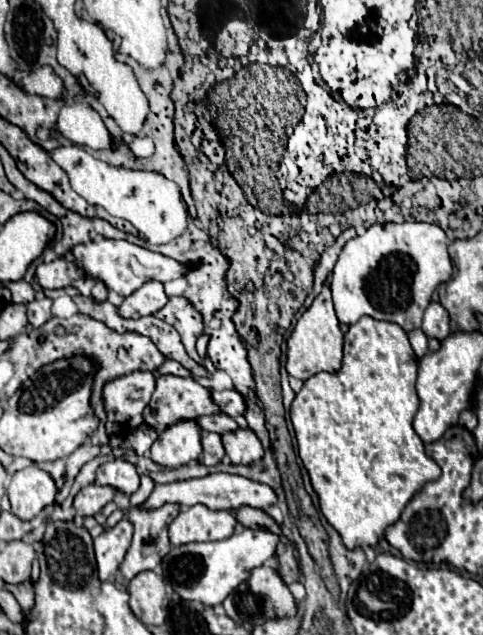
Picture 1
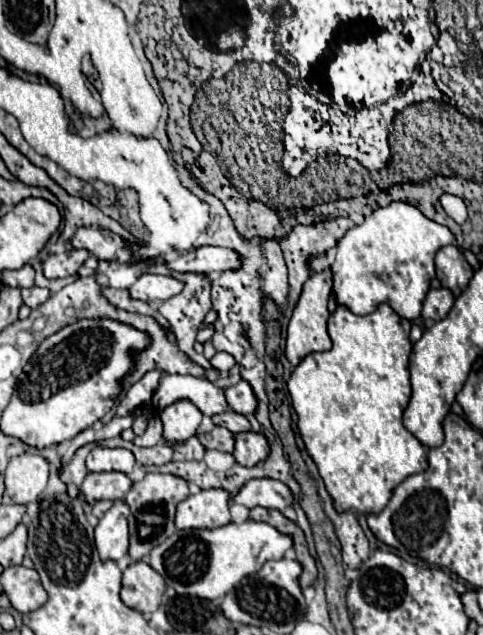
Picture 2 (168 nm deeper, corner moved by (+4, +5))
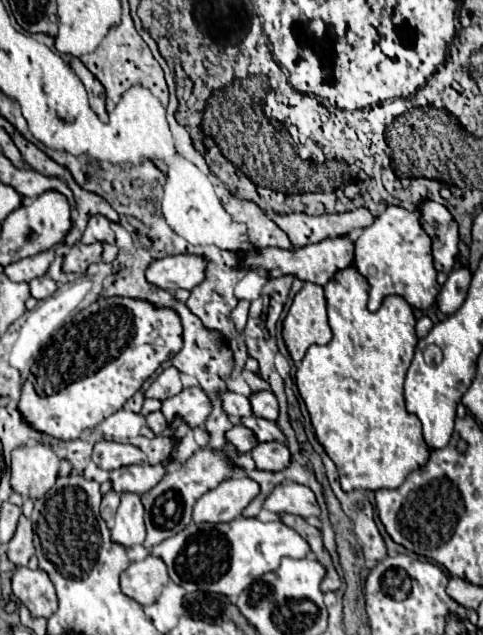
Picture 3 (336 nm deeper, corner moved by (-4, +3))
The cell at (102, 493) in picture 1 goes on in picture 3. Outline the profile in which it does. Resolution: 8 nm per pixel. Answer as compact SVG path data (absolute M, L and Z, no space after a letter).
M122 466L118 470L110 472L110 484L112 490L122 494L122 492L134 492L134 494L144 494L146 490L152 490L164 476L164 470L160 466Z

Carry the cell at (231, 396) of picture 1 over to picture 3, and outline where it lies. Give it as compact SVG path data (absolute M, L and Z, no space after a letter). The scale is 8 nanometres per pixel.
M270 390L254 392L250 396L250 404L252 404L254 416L266 418L266 420L276 420L278 418L278 402L276 402L276 396Z

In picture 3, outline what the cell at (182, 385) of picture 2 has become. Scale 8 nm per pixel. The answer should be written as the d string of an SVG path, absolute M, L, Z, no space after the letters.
M218 392L218 398L222 402L222 410L230 418L242 418L242 416L250 416L252 414L252 406L250 406L248 398L242 396L242 394L236 394L236 392Z

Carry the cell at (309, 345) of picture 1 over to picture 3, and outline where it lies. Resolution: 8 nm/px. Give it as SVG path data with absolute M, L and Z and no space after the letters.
M304 282L306 286L296 294L290 312L284 320L284 340L294 364L298 366L312 344L324 346L332 338L326 314L326 296L322 286Z

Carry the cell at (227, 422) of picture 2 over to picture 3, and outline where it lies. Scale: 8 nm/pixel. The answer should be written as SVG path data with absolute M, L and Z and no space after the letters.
M248 416L248 418L240 418L240 424L254 430L258 442L284 442L284 434L280 432L280 428L276 426L276 422L264 420L264 418L256 418L256 416Z

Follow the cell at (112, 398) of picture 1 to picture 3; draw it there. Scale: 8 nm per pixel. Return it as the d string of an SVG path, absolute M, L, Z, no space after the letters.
M170 366L166 368L152 384L150 388L144 392L146 398L156 398L156 400L166 400L166 398L172 398L176 394L182 392L182 382L180 382L180 372Z

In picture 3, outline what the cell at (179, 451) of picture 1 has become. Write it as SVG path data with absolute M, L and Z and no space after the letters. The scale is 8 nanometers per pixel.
M200 386L184 388L174 398L168 398L162 402L162 414L166 416L168 424L172 424L176 416L180 416L184 420L184 424L188 424L190 428L202 426L210 414L210 410L212 410L210 400L202 392Z

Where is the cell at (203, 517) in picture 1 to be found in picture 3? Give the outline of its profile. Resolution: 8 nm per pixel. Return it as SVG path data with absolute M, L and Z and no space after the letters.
M236 476L220 482L214 490L208 490L194 504L194 522L230 522L242 514L242 510L258 494L258 484L248 476Z

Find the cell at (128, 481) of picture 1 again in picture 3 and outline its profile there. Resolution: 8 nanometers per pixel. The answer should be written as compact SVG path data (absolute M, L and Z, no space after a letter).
M102 440L94 446L92 460L98 468L110 472L110 470L130 466L130 464L144 464L146 456L140 448L136 448L132 444L118 444L118 442Z

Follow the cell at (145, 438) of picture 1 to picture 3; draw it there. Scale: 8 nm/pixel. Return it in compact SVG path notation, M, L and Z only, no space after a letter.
M152 412L152 414L148 414L146 416L146 422L148 422L148 426L150 426L150 430L154 432L154 434L160 434L162 430L166 430L166 418L160 414L160 412Z

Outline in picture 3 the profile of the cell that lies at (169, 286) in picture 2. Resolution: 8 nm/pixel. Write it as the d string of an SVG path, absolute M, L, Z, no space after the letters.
M166 256L164 260L152 262L152 266L146 270L146 280L166 292L174 292L178 288L192 290L204 280L206 260L200 256Z

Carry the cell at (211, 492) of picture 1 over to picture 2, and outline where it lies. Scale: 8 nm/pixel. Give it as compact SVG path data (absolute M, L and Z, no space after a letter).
M254 478L232 498L232 502L244 504L248 508L264 506L264 508L274 508L274 510L282 512L288 506L292 506L294 494L280 480L272 480L272 478L258 478L256 480Z

